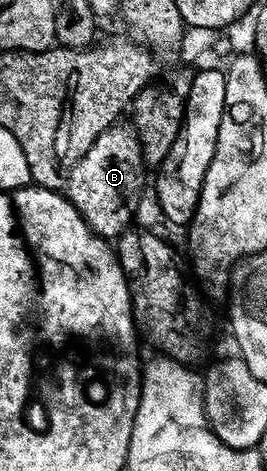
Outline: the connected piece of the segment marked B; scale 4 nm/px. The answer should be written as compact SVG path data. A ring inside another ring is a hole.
M118 122L110 124L103 134L87 150L87 154L69 171L69 181L65 183L63 192L69 201L79 210L79 214L87 222L87 226L95 235L102 238L116 238L134 223L133 215L141 204L141 187L145 184L146 165L141 158L141 143L137 141L137 131L132 123Z

